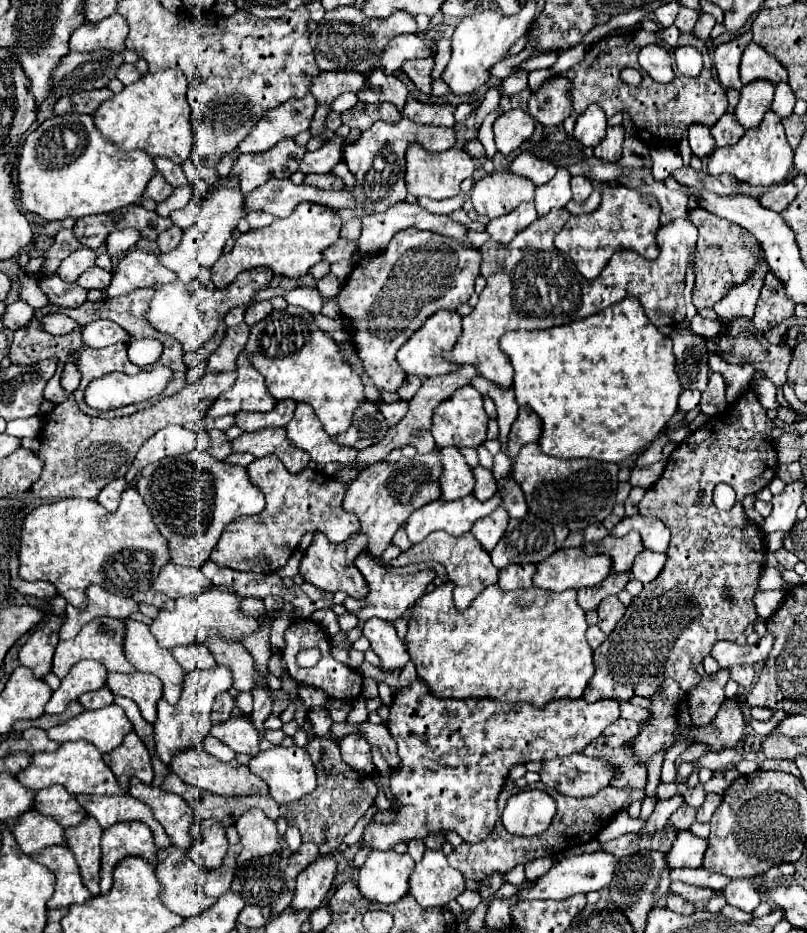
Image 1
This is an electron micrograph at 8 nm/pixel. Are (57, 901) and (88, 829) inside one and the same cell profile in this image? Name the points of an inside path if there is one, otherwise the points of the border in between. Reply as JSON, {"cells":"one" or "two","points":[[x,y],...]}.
{"cells":"two","points":[[67,845],[77,861],[83,884],[92,895]]}

